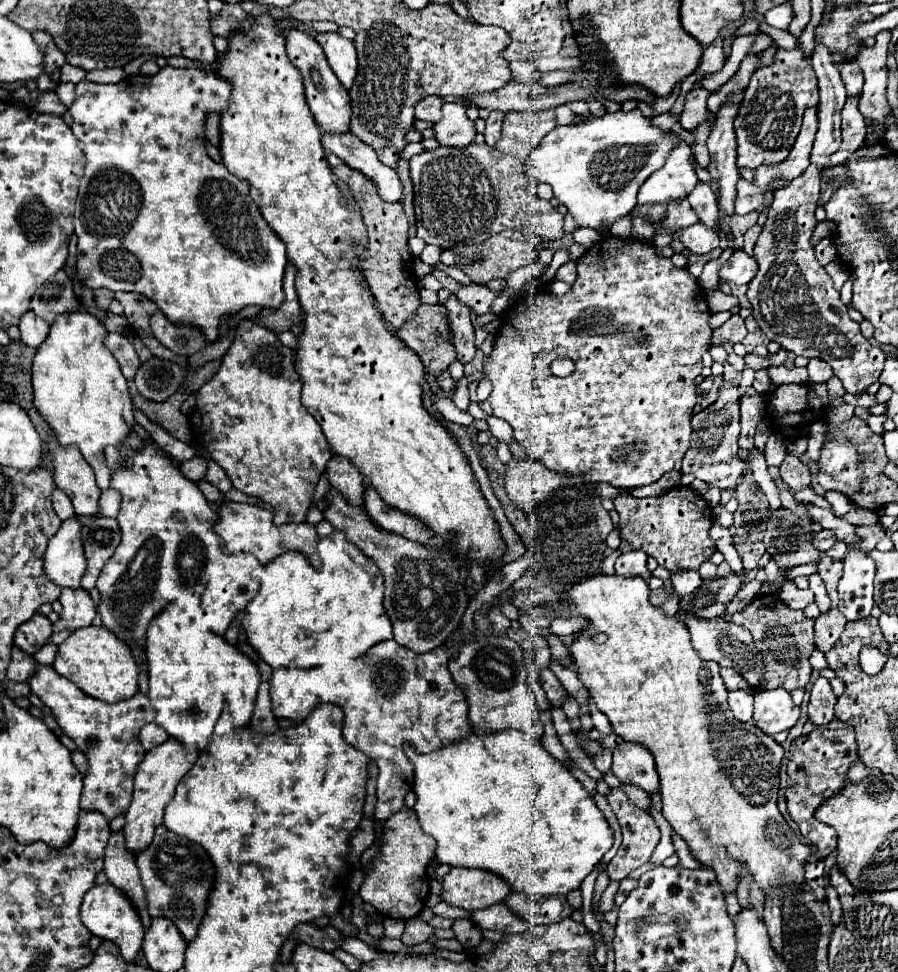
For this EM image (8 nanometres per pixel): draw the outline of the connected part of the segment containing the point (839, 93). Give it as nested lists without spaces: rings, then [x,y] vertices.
[[[818,46],[814,48],[814,54],[812,54],[812,68],[818,76],[818,86],[820,86],[820,104],[818,104],[818,132],[816,132],[816,142],[814,142],[814,150],[812,150],[812,156],[810,156],[810,162],[822,170],[828,166],[828,158],[834,154],[834,150],[838,150],[842,138],[840,138],[840,110],[848,98],[846,94],[846,88],[842,84],[842,78],[840,78],[840,72],[836,70],[834,62],[832,62],[832,56],[830,52],[824,48],[824,46]]]

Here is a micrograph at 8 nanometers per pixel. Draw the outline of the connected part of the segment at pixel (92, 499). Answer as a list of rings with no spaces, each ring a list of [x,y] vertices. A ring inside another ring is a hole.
[[[54,434],[50,438],[50,446],[52,448],[48,458],[54,464],[56,486],[68,494],[78,516],[98,516],[98,500],[102,490],[94,482],[94,472],[90,470],[90,464],[82,458],[76,446],[62,448],[56,442]]]

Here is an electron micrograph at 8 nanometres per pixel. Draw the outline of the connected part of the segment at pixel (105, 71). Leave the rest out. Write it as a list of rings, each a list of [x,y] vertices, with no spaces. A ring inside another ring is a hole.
[[[102,68],[102,70],[92,70],[86,74],[86,80],[92,80],[96,84],[110,84],[110,82],[118,82],[126,76],[126,72],[122,68]]]

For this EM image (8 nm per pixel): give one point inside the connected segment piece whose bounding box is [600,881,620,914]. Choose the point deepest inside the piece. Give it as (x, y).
(607, 899)

